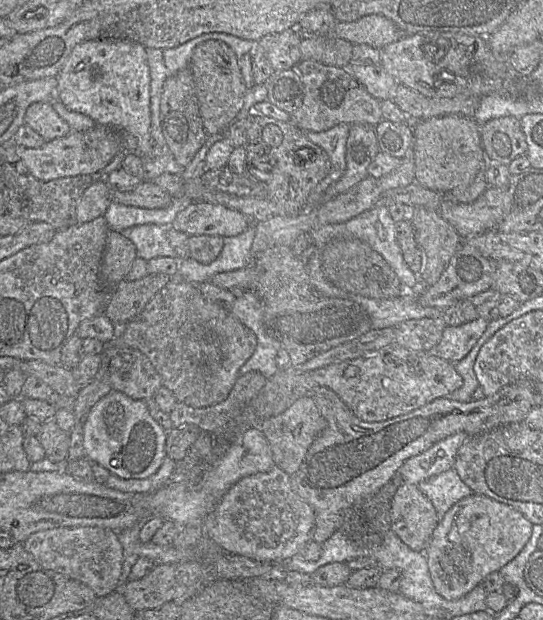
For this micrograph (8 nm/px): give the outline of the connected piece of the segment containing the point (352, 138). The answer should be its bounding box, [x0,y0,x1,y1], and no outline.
[323,124,380,201]

